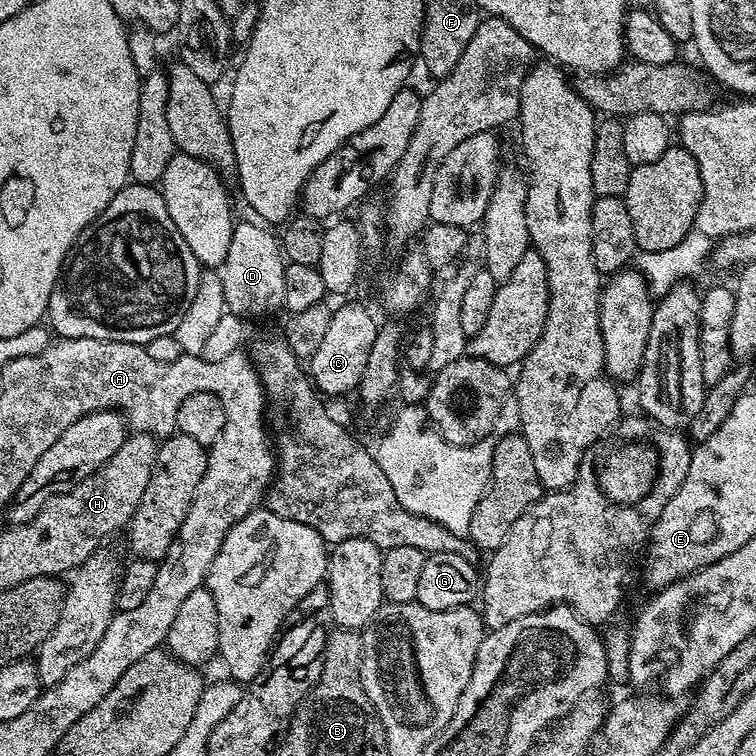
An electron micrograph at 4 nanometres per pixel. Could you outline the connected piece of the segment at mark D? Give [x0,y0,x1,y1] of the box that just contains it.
[220,221,286,316]

